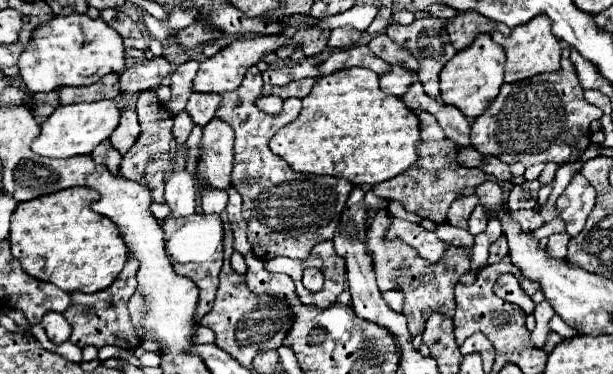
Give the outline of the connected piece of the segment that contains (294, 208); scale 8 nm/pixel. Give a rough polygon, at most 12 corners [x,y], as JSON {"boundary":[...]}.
{"boundary":[[260,70],[222,94],[232,186],[260,260],[306,260],[334,238],[352,184],[300,176],[270,138],[296,120],[258,110]]}

